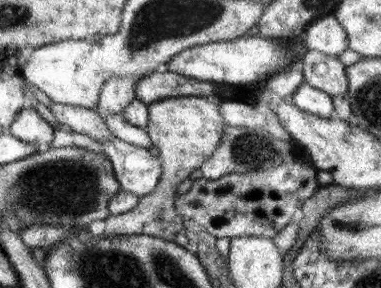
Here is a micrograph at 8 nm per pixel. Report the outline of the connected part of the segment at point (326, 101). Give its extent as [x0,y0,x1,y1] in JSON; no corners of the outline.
[290,82,334,119]

